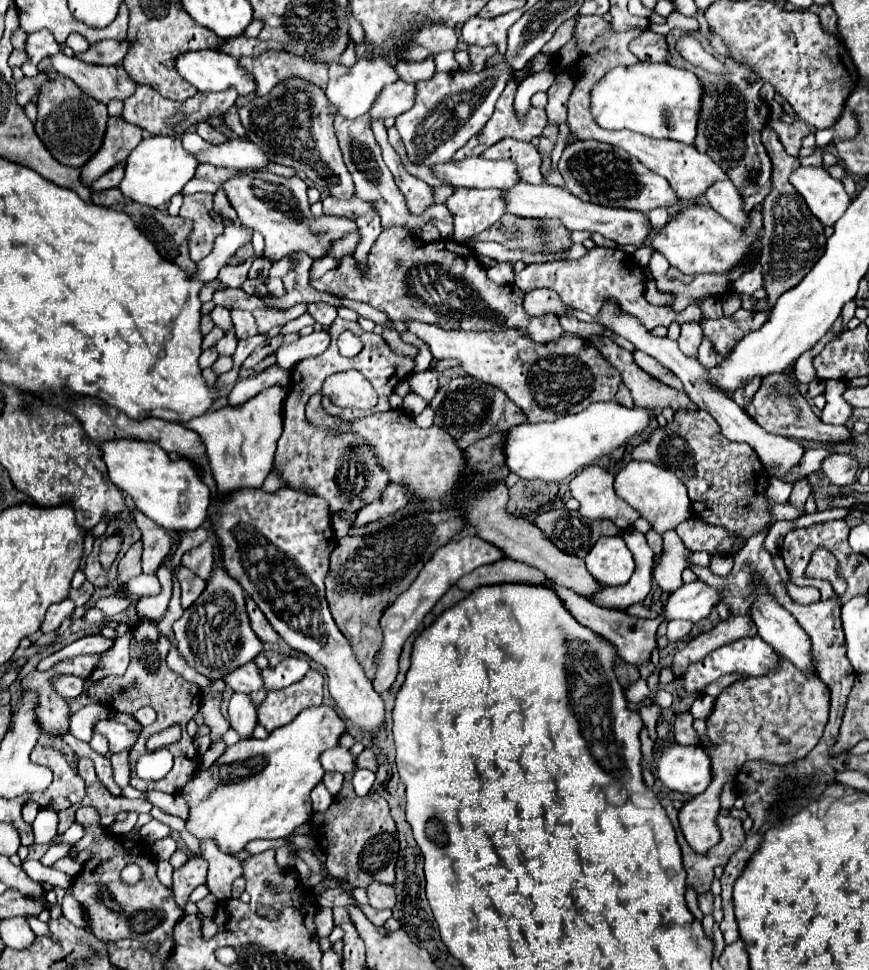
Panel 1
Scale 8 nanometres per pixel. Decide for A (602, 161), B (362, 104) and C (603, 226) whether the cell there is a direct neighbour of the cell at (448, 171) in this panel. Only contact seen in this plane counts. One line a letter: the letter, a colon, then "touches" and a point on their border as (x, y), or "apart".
A: apart
B: apart
C: touches (512, 187)

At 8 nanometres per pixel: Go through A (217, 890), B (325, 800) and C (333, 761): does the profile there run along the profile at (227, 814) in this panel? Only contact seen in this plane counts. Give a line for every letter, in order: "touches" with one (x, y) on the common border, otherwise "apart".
A: touches (217, 845)
B: touches (310, 797)
C: touches (322, 754)

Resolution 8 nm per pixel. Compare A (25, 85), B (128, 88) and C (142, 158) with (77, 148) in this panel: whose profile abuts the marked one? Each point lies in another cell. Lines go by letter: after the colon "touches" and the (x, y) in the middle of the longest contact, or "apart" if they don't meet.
A: touches (40, 85)
B: touches (82, 89)
C: apart

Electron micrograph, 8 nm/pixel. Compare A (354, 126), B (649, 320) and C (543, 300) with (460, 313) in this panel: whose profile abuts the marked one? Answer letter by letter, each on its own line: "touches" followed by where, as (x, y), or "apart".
A: touches (393, 226)
B: touches (518, 287)
C: touches (536, 315)

